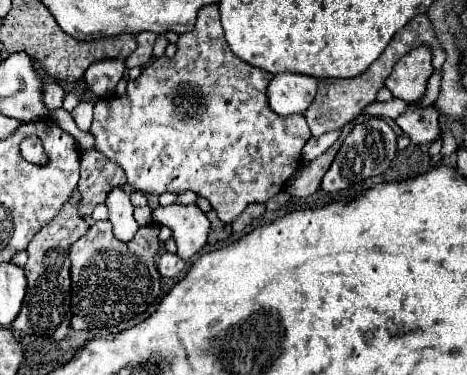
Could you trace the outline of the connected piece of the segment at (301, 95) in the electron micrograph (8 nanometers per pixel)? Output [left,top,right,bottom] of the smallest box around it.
[268,74,318,116]

